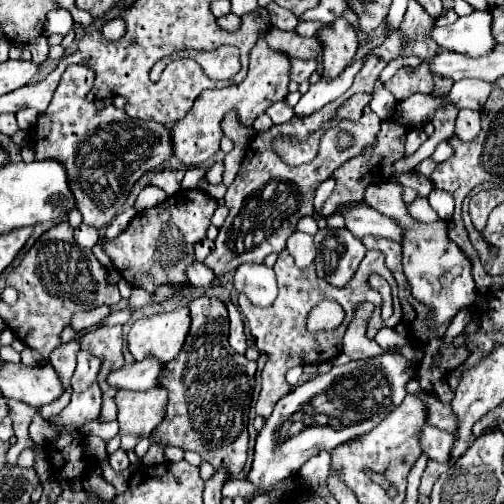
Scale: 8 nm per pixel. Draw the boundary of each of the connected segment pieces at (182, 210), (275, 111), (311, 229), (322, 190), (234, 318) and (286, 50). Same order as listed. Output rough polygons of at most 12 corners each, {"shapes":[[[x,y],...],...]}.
{"shapes":[[[177,192],[105,242],[127,284],[189,284],[217,202]],[[279,100],[267,108],[267,116],[275,122],[287,122],[293,118],[293,110]],[[311,216],[299,219],[296,231],[315,235],[318,231],[316,220]],[[335,178],[319,184],[315,192],[315,208],[321,210],[323,202],[335,188]],[[227,300],[231,322],[229,344],[235,352],[245,352],[247,340],[239,306]],[[277,28],[265,34],[271,50],[311,60],[321,54],[315,36],[303,38]]]}

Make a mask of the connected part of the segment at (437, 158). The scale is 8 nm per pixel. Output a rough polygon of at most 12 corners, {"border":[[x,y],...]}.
{"border":[[448,142],[441,143],[431,158],[436,163],[444,162],[454,154]]}

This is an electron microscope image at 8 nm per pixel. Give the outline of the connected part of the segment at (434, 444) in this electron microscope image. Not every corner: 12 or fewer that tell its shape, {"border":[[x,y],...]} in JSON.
{"border":[[423,424],[421,450],[429,460],[449,460],[453,434]]}

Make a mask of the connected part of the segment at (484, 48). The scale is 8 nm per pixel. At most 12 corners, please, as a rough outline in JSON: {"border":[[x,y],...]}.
{"border":[[487,10],[433,26],[439,46],[471,58],[497,46]]}

